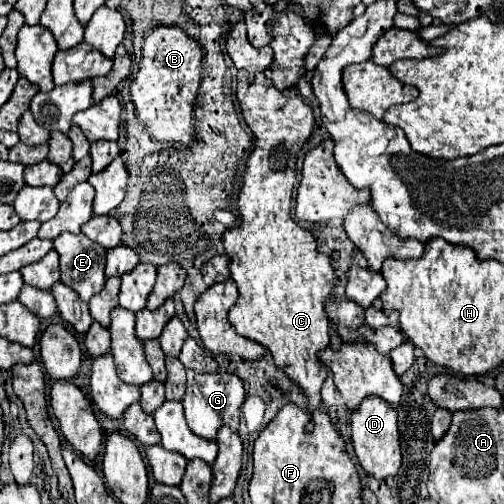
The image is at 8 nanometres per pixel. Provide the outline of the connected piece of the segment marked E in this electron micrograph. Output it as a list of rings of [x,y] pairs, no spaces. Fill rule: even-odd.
[[[63,232],[59,238],[53,240],[53,244],[61,256],[61,282],[65,286],[73,288],[83,302],[89,302],[105,286],[105,254],[107,254],[107,250],[101,244],[89,240],[85,234],[75,236],[69,232]]]

